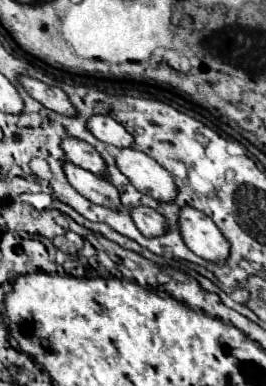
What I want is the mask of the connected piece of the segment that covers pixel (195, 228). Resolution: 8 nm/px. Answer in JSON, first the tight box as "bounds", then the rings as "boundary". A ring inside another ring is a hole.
{"bounds":[179,206,229,264],"boundary":[[[185,206],[181,208],[179,228],[189,250],[209,262],[225,264],[225,258],[229,258],[229,240],[221,230],[217,230],[211,218],[205,218],[199,210]]]}

